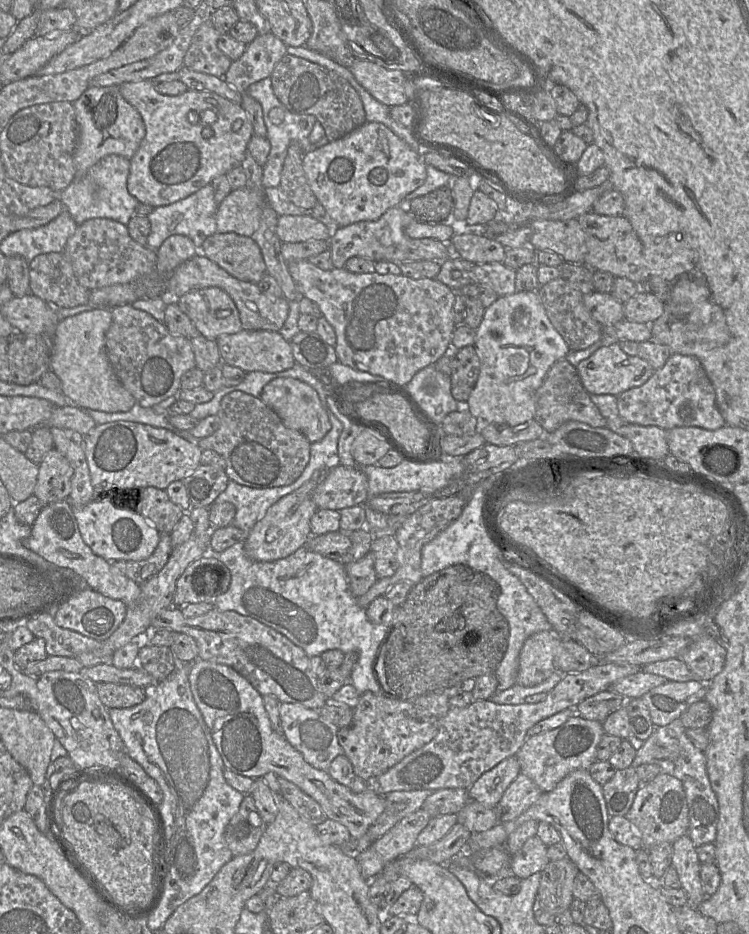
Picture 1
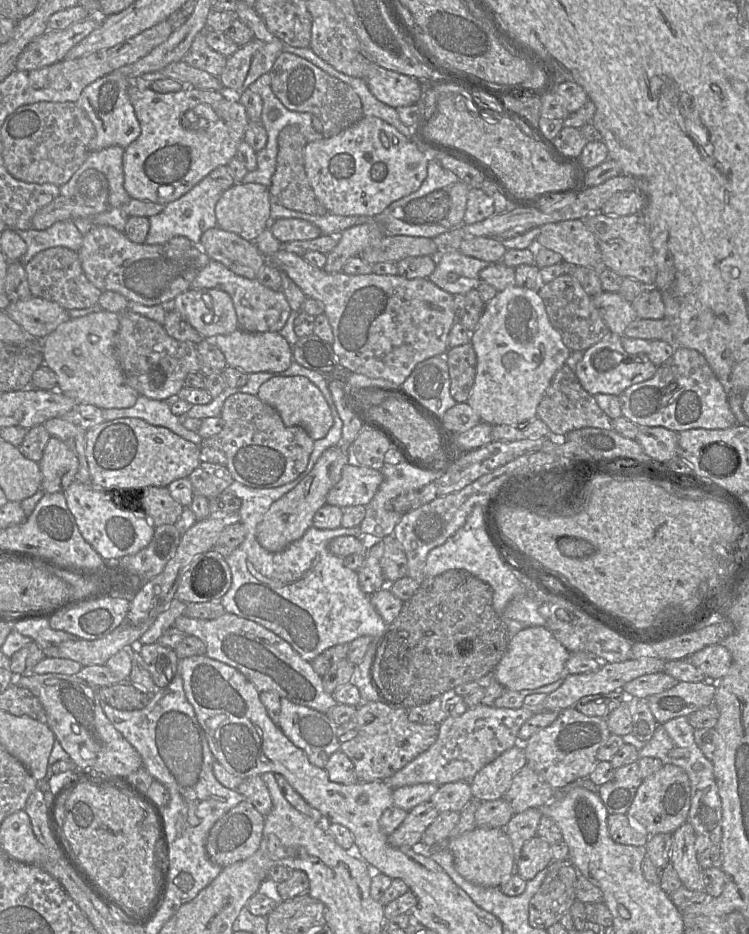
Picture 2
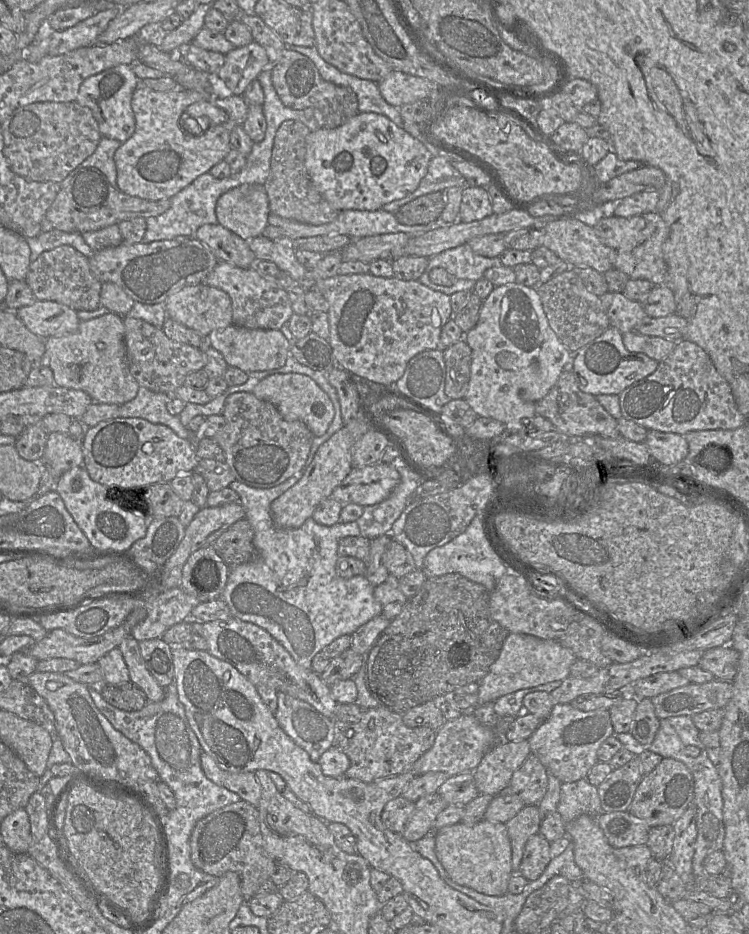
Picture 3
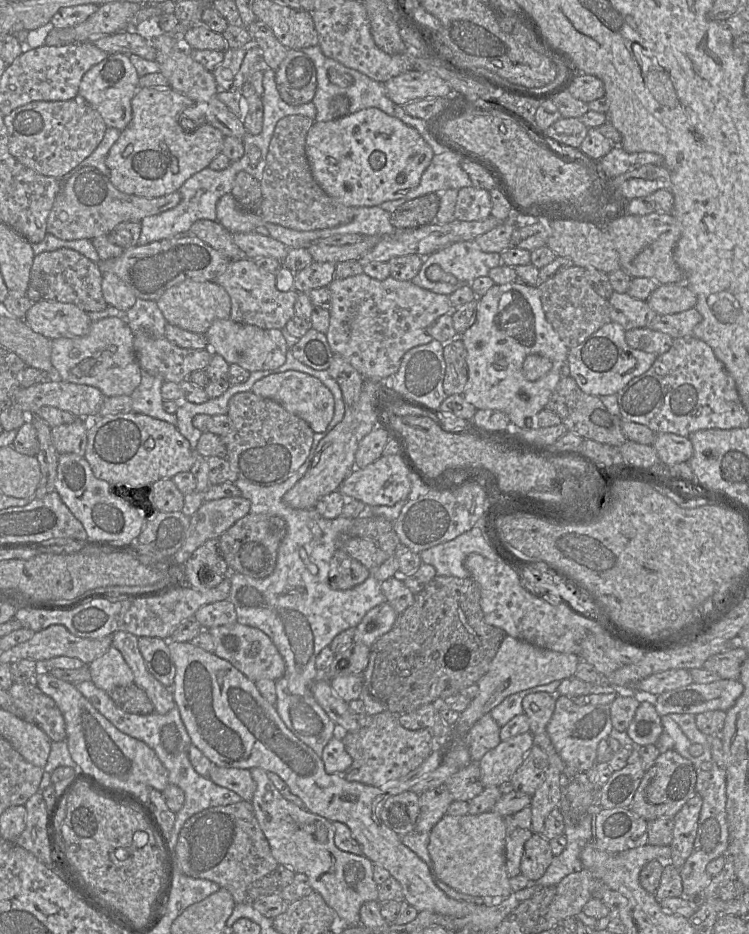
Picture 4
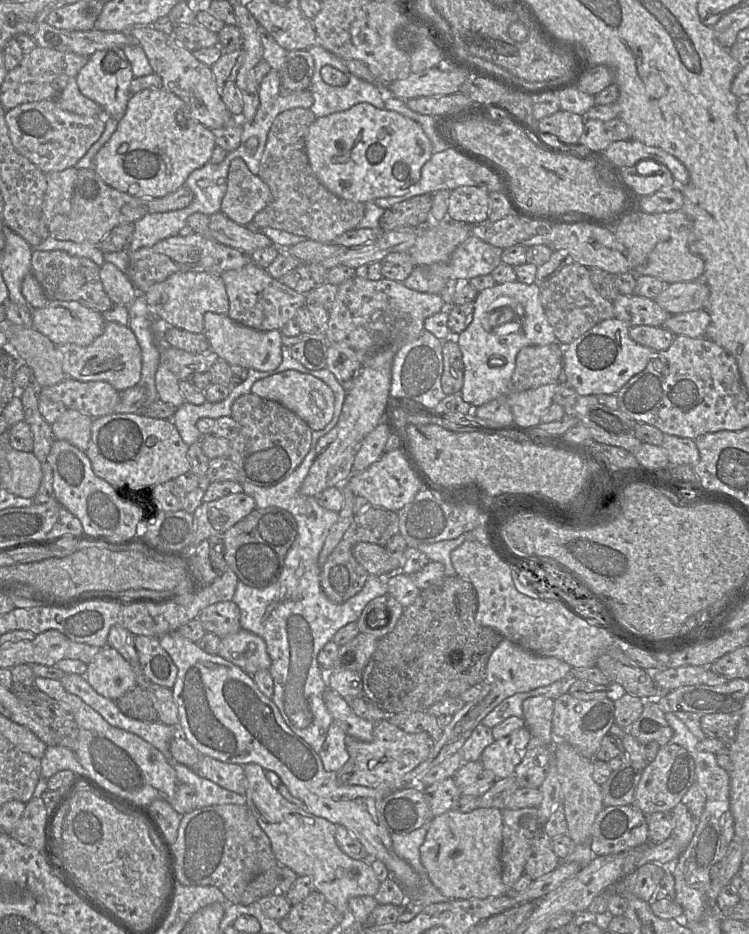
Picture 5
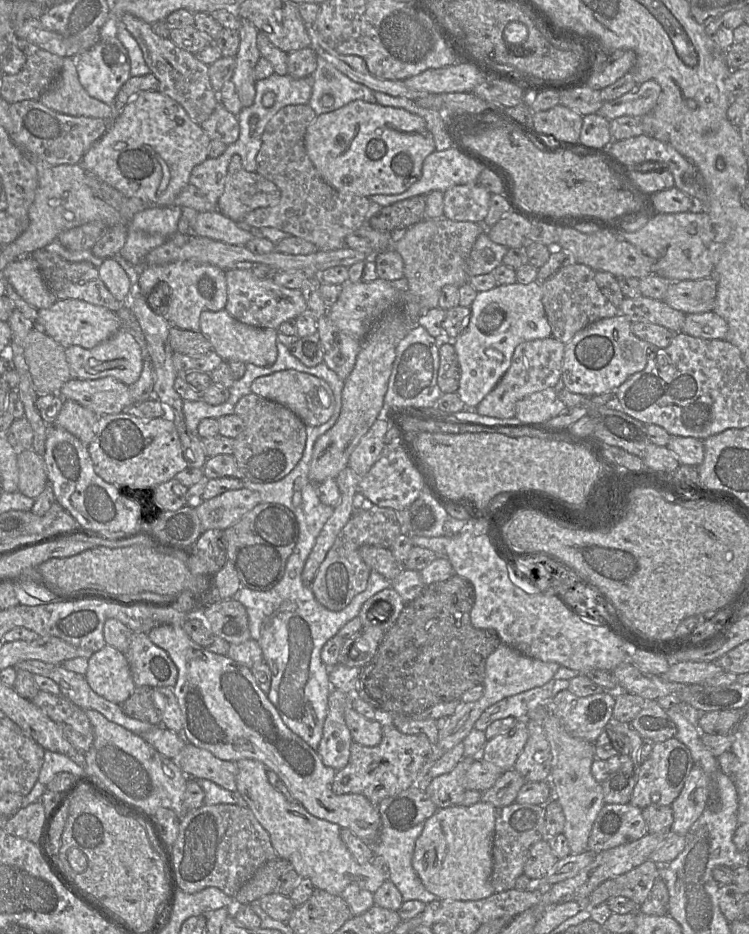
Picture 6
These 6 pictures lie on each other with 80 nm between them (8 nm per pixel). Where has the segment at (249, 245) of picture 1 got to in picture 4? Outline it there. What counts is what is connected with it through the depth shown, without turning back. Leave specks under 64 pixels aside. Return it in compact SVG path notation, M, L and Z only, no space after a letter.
M200 219L195 221L190 234L196 236L231 260L243 257L241 250L233 241L232 233L217 220Z

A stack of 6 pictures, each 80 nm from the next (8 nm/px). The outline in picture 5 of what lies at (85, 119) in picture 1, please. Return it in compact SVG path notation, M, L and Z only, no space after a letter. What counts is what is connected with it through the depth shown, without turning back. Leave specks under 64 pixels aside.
M108 48L91 54L76 77L80 92L95 101L105 117L119 121L125 114L131 96L129 87L134 79L131 64L122 48Z

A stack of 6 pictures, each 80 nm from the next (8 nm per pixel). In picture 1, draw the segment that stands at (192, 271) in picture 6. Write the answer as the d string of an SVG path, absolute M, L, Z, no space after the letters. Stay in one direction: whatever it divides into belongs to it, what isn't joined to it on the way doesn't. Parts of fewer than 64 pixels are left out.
M208 287L199 290L192 290L188 293L182 295L178 299L169 299L169 300L176 300L177 305L181 309L183 313L185 313L194 326L197 328L199 333L204 336L205 338L216 340L217 337L220 335L229 335L235 334L241 331L242 325L239 316L239 311L232 300L232 298L221 288L218 287Z

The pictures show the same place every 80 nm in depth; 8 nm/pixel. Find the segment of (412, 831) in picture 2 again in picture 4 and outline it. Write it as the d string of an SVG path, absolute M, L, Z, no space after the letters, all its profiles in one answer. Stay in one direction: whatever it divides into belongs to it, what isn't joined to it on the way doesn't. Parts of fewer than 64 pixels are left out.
M445 784L419 794L419 815L415 832L424 833L432 828L445 816L453 797Z

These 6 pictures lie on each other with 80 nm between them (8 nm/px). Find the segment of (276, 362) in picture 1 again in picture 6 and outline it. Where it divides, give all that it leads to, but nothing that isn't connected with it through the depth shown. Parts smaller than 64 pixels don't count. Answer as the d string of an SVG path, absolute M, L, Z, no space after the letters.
M226 309L217 312L202 311L200 315L200 331L211 342L212 350L226 362L239 361L260 367L269 367L277 359L276 342L278 330L257 328L244 324L232 317Z

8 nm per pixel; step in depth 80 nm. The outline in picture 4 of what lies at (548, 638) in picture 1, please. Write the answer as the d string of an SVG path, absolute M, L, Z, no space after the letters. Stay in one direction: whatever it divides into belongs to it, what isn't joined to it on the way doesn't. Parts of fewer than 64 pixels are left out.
M506 635L488 671L477 682L478 694L468 707L460 713L456 723L451 726L450 740L463 740L473 725L485 714L490 713L506 697L520 691L562 681L574 676L581 658L576 654L560 653L540 648L524 640Z

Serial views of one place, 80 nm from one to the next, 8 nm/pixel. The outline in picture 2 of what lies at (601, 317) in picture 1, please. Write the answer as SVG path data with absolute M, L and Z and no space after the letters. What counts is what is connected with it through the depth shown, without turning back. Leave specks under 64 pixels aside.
M603 291L593 296L592 302L613 334L624 336L626 327L638 318L631 302L618 292Z

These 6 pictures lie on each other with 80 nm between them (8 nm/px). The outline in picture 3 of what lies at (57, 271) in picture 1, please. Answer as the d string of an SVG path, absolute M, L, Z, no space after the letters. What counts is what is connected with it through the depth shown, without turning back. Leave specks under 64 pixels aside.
M68 245L41 253L29 265L26 282L37 300L55 301L75 311L93 311L101 306L102 283L93 275L89 258Z

